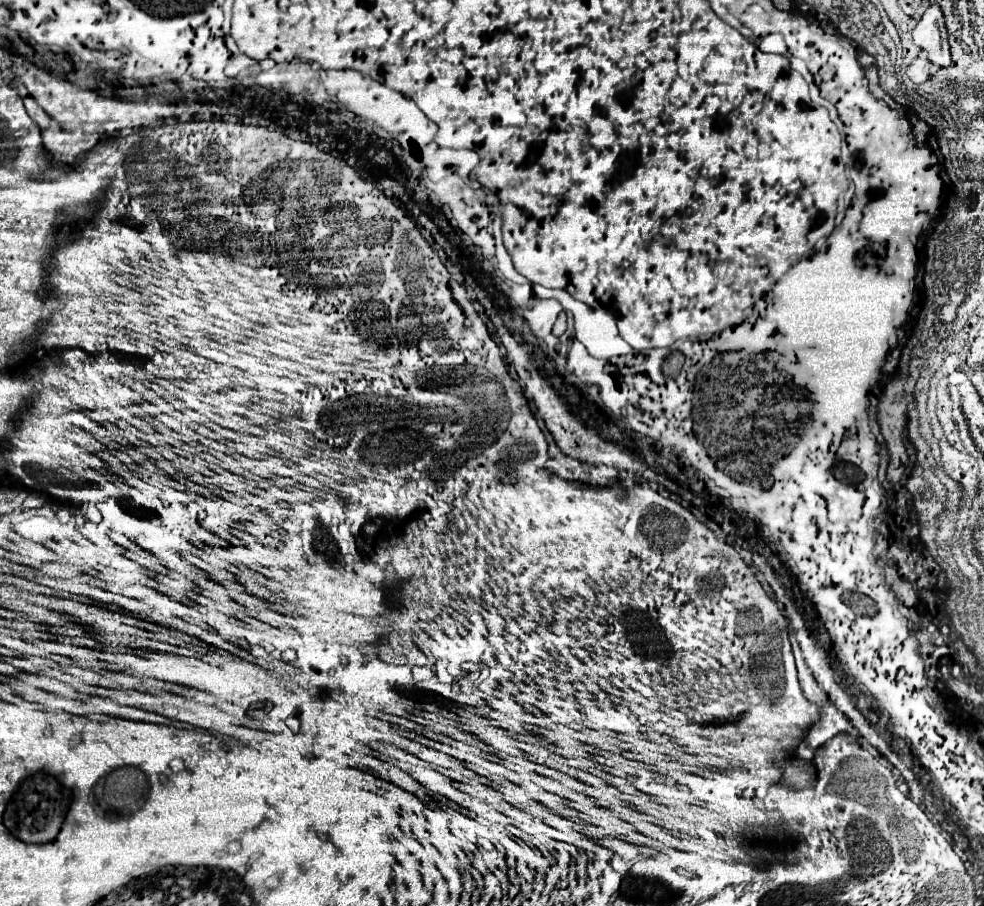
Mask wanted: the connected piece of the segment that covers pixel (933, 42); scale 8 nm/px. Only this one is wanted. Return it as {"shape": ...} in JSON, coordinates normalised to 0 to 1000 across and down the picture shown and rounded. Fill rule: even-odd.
{"shape":[[[946,7],[936,24],[928,31],[928,46],[942,57],[942,64],[954,73],[962,75],[966,71],[964,62],[964,49],[962,49],[962,33],[958,24],[958,13],[954,7]]]}

